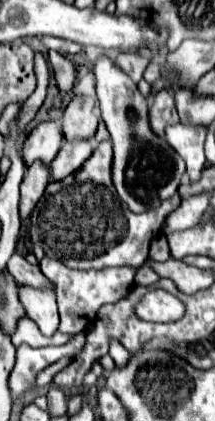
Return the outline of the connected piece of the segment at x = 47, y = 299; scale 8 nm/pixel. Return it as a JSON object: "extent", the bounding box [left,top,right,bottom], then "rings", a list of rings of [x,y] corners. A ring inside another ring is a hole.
{"extent":[19,285,59,337],"rings":[[[19,285],[19,299],[27,311],[27,317],[37,323],[43,335],[51,337],[59,331],[59,313],[55,303],[55,293],[45,289],[31,289]]]}

